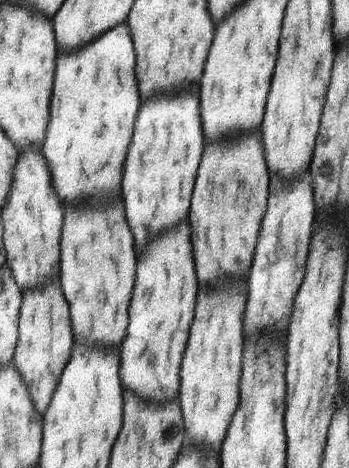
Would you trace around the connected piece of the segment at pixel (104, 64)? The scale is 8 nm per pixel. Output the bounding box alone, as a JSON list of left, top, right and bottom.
[41,25,142,209]

